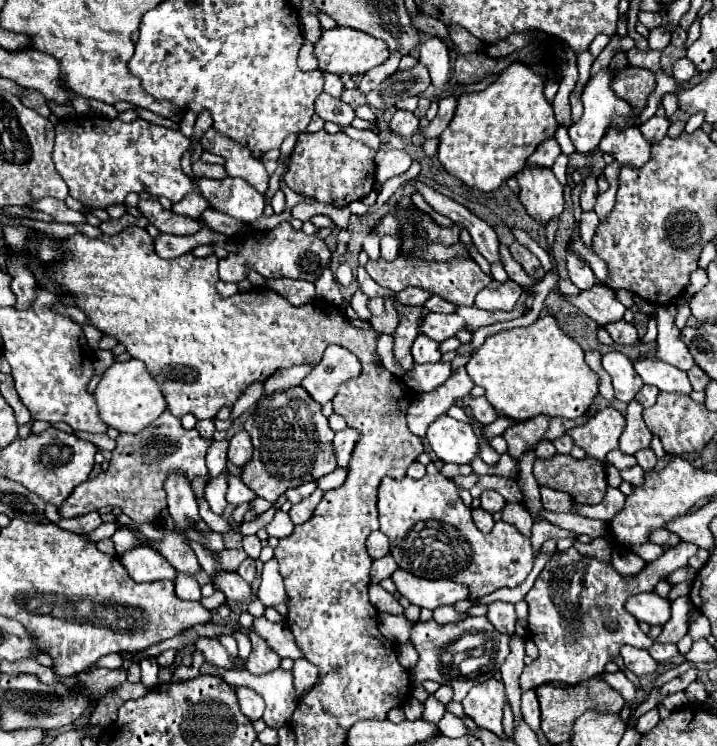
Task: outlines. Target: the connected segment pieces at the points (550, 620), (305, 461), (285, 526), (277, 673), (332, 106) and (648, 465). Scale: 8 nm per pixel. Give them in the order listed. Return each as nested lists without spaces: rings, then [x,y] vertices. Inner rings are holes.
[[[680,542],[676,548],[666,550],[664,556],[646,564],[642,572],[630,578],[620,576],[612,566],[596,558],[580,554],[576,548],[556,554],[544,566],[532,590],[524,598],[528,602],[530,638],[540,650],[540,656],[530,666],[524,666],[520,674],[520,688],[538,688],[554,680],[580,684],[604,672],[604,666],[620,654],[624,644],[634,648],[650,648],[654,640],[640,630],[636,618],[624,608],[624,604],[634,594],[654,590],[660,580],[686,566],[688,558],[696,552],[696,544]],[[592,566],[596,566],[596,570],[592,570]]]
[[[302,386],[290,388],[288,392],[278,392],[266,400],[262,400],[256,406],[256,412],[252,412],[246,420],[246,432],[252,438],[254,444],[254,456],[248,464],[242,468],[242,480],[250,490],[256,492],[256,496],[276,502],[280,494],[284,494],[288,488],[300,486],[310,480],[318,480],[320,476],[332,472],[336,468],[336,456],[332,450],[332,438],[334,432],[328,428],[328,420],[322,416],[322,406],[316,404],[308,394],[304,394]]]
[[[278,510],[274,514],[274,518],[272,518],[272,522],[266,524],[268,536],[276,536],[276,538],[286,538],[286,536],[292,534],[292,530],[294,530],[294,524],[292,524],[290,516],[286,512],[282,512],[282,510]]]
[[[208,662],[203,663],[200,671],[202,674],[218,673],[232,688],[246,686],[246,688],[258,692],[266,702],[264,722],[270,728],[278,730],[278,728],[290,724],[292,712],[296,710],[296,704],[298,704],[292,672],[276,668],[274,672],[254,676],[254,674],[248,674],[246,670],[222,670]]]
[[[322,92],[318,98],[316,98],[316,114],[322,118],[322,120],[330,120],[330,122],[336,122],[338,126],[348,126],[352,120],[354,120],[354,110],[344,104],[342,100],[338,98],[332,98],[330,94]]]
[[[646,448],[646,450],[640,450],[640,452],[636,452],[634,454],[636,458],[638,458],[638,466],[646,472],[646,474],[652,474],[654,472],[654,468],[656,468],[656,456],[654,456],[654,452],[652,452],[652,448]]]

